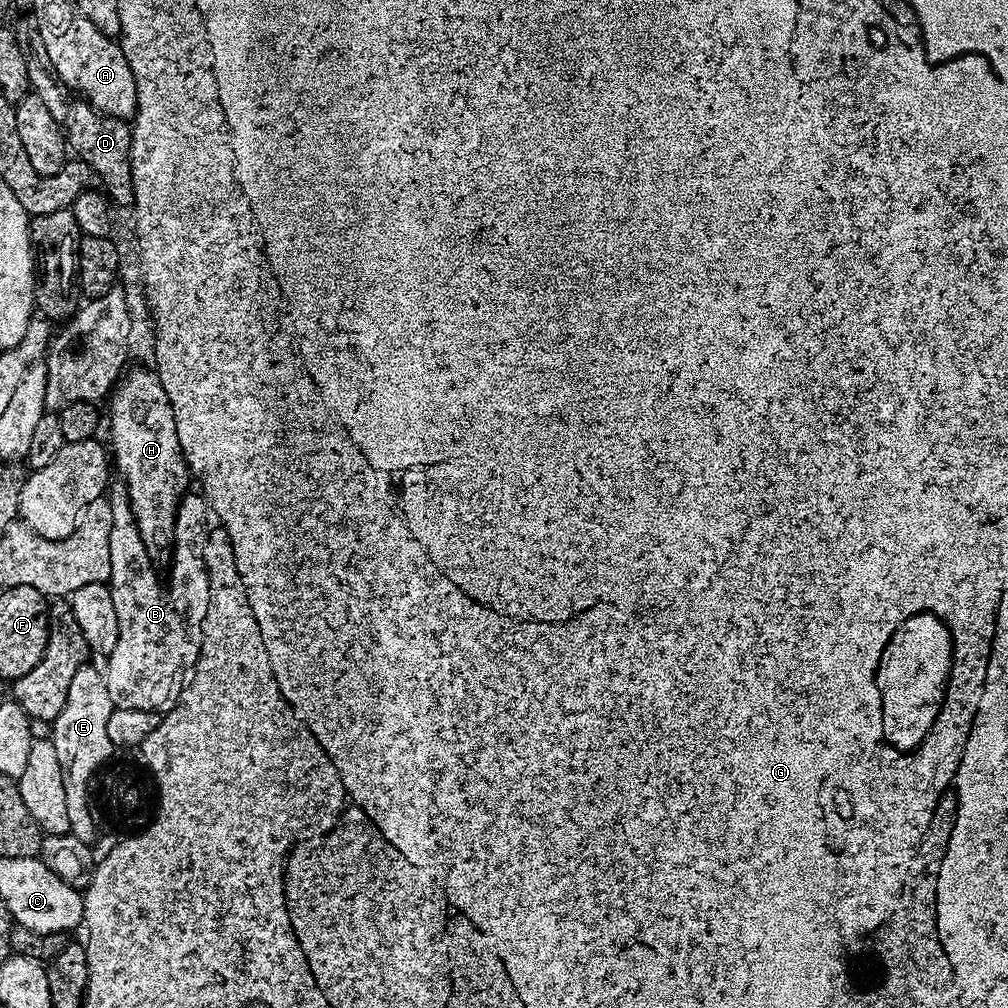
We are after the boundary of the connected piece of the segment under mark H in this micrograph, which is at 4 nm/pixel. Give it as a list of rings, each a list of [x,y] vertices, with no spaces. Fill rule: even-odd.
[[[151,367],[136,368],[125,371],[117,385],[110,393],[112,400],[112,444],[111,453],[114,455],[114,464],[120,467],[122,482],[128,488],[128,502],[136,518],[144,543],[149,549],[173,547],[176,539],[176,512],[180,509],[180,501],[189,491],[188,480],[190,471],[188,463],[184,460],[184,451],[178,440],[176,421],[178,413],[174,402],[166,394],[166,390],[159,375]]]

